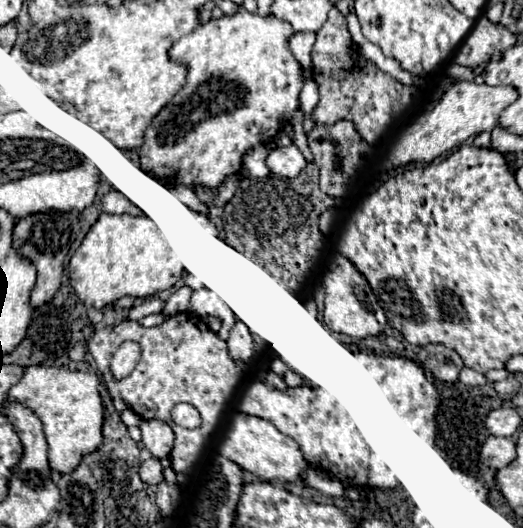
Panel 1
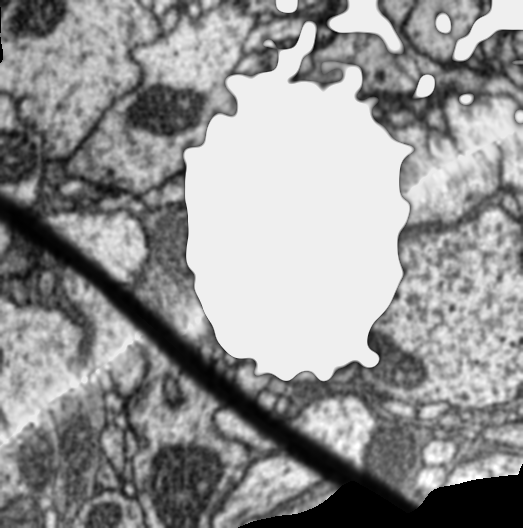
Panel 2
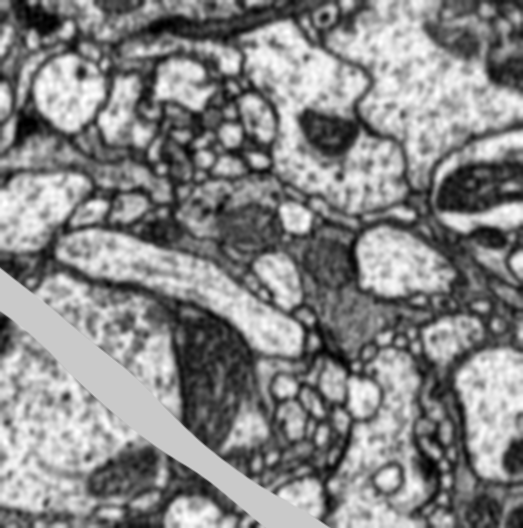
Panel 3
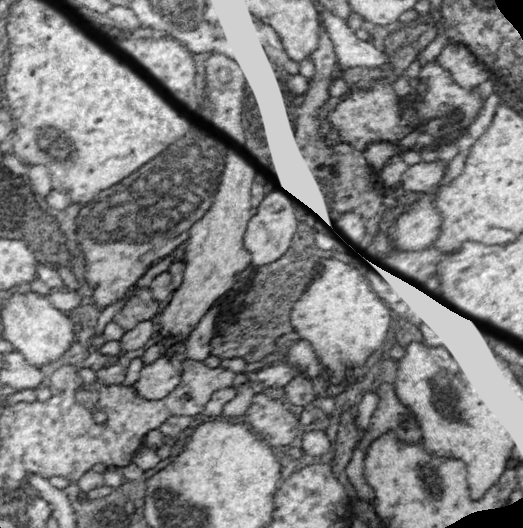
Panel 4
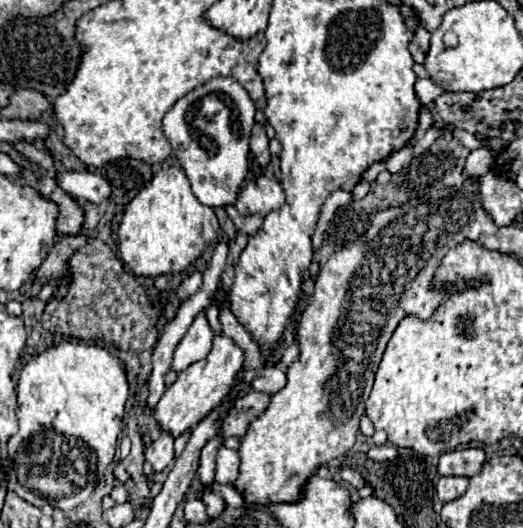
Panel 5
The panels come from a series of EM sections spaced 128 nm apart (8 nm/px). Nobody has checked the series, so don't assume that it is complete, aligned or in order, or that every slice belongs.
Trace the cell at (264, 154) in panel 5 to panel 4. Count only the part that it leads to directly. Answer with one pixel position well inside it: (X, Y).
(423, 176)

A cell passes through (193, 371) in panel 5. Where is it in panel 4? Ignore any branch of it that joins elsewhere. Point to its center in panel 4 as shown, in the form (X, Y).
(213, 259)

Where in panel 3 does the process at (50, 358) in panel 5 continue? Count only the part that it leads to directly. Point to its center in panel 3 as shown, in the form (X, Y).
(507, 420)

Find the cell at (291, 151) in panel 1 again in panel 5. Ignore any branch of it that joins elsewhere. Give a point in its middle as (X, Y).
(267, 194)

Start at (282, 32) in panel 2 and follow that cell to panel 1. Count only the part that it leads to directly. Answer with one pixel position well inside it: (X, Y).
(308, 14)

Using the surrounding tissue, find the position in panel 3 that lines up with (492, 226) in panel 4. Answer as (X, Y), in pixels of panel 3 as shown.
(332, 94)

